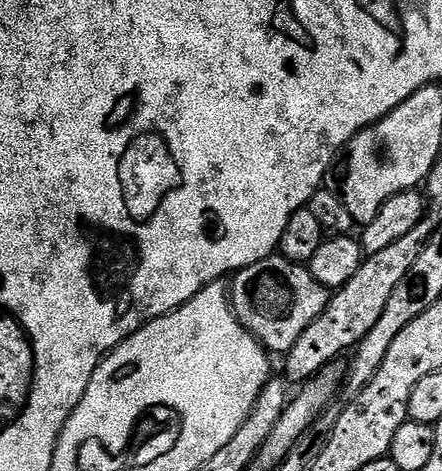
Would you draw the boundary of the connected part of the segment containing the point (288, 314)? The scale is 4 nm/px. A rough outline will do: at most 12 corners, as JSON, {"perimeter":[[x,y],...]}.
{"perimeter":[[303,263],[239,270],[236,320],[285,356],[332,293]]}

